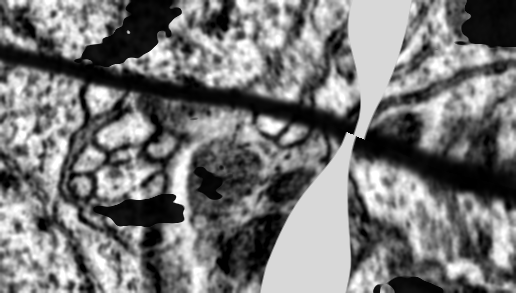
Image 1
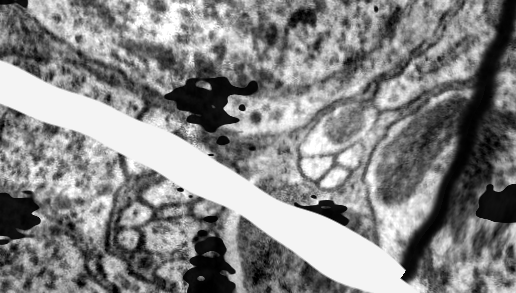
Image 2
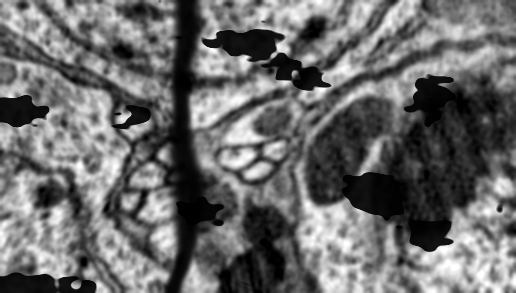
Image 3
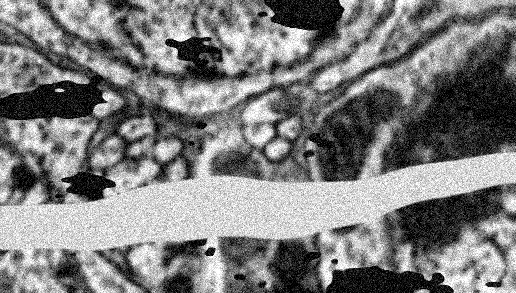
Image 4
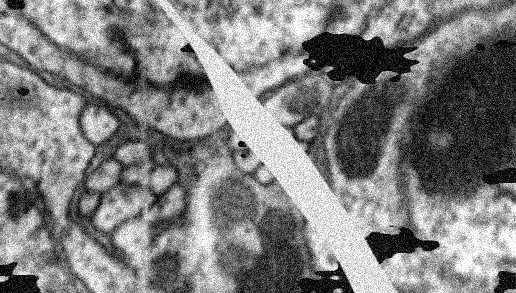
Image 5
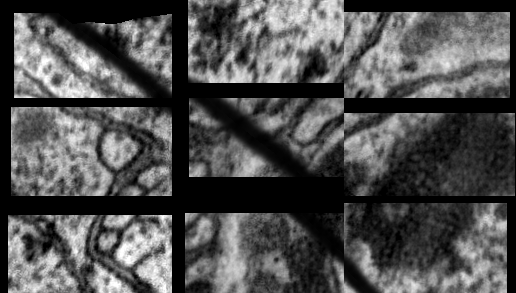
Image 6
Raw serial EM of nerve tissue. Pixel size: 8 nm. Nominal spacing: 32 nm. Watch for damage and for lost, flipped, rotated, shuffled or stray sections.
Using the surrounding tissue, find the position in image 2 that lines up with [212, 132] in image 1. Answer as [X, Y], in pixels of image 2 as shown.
[268, 169]

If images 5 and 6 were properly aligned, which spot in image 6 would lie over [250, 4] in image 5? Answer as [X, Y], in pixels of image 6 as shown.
[237, 49]

